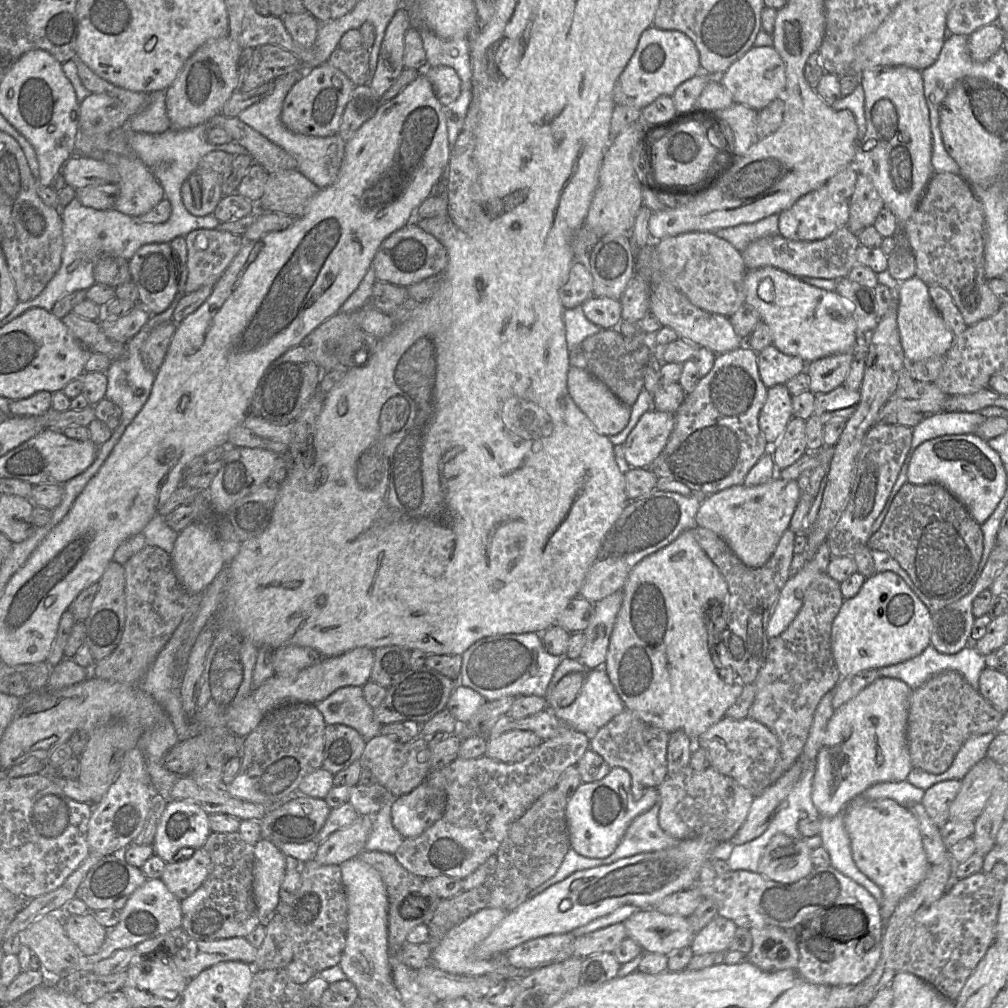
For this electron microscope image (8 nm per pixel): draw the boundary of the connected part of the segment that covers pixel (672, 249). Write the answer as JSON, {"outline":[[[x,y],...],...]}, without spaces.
{"outline":[[[687,232],[653,242],[667,279],[698,308],[729,317],[745,303],[744,277],[747,268],[741,253],[728,241],[713,232]]]}

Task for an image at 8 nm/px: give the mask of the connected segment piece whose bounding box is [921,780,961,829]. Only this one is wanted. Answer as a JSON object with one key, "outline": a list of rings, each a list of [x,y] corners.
{"outline":[[[947,780],[939,782],[925,791],[921,803],[939,829],[949,821],[949,808],[960,788],[960,780]]]}

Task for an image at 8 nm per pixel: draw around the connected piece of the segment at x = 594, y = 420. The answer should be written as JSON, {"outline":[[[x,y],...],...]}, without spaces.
{"outline":[[[569,368],[567,388],[578,408],[602,435],[613,436],[627,426],[631,407],[621,402],[600,380],[577,368]]]}

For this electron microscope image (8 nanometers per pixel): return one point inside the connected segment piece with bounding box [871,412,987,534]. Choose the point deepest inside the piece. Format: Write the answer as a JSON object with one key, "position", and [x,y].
{"position":[944,423]}

